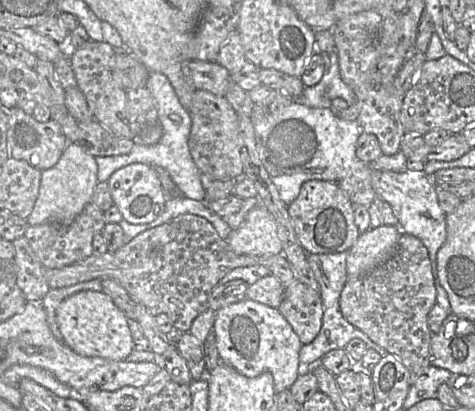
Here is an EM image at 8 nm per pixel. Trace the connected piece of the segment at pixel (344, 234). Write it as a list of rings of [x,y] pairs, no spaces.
[[[308,180],[298,197],[287,206],[297,239],[308,254],[331,254],[348,251],[359,237],[354,221],[353,203],[336,182]]]

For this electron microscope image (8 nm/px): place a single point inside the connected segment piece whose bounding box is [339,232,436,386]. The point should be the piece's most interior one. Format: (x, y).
(390, 303)

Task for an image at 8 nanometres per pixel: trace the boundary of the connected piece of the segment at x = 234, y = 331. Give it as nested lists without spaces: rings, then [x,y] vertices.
[[[246,298],[231,303],[216,311],[214,331],[221,361],[249,378],[270,372],[275,393],[289,389],[299,376],[302,343],[277,308]]]

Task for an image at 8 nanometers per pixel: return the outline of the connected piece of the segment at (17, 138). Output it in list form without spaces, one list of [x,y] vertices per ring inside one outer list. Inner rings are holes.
[[[16,106],[8,115],[7,143],[10,157],[25,160],[29,165],[43,171],[58,162],[69,141],[56,121],[49,119],[40,123]]]

